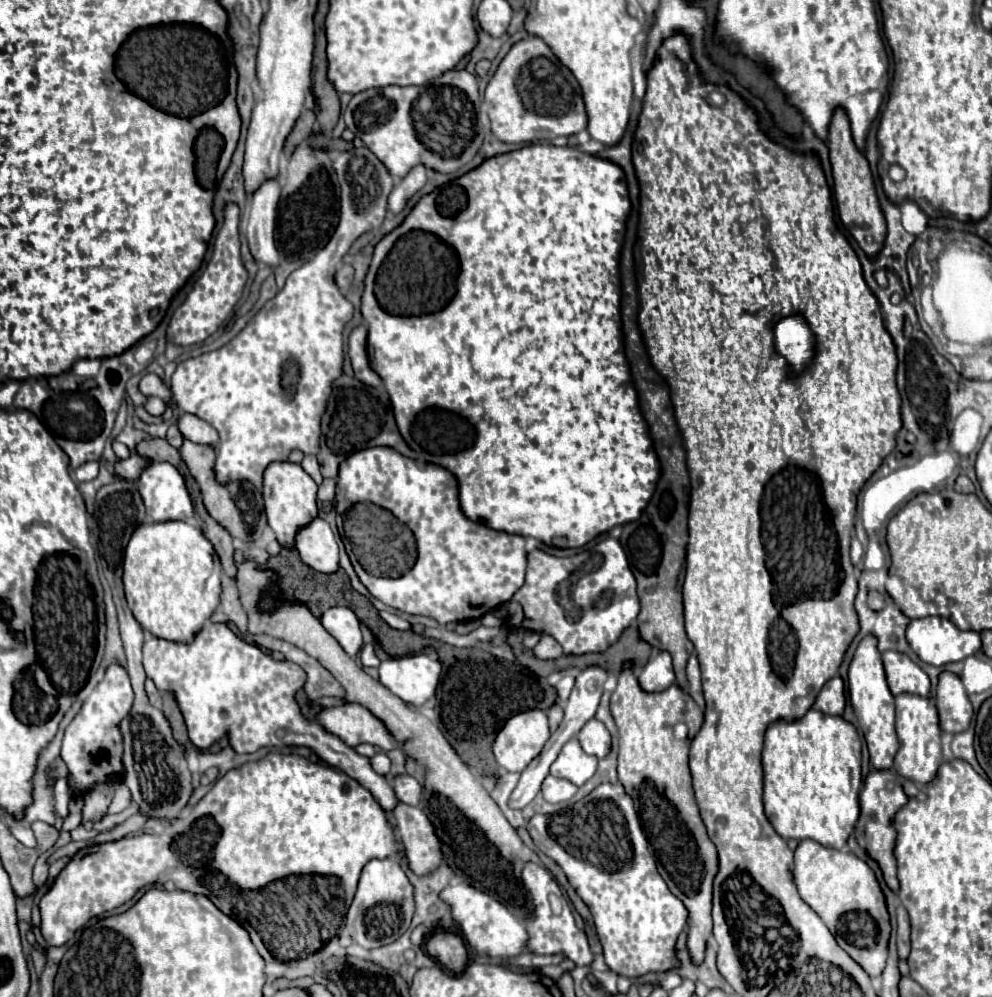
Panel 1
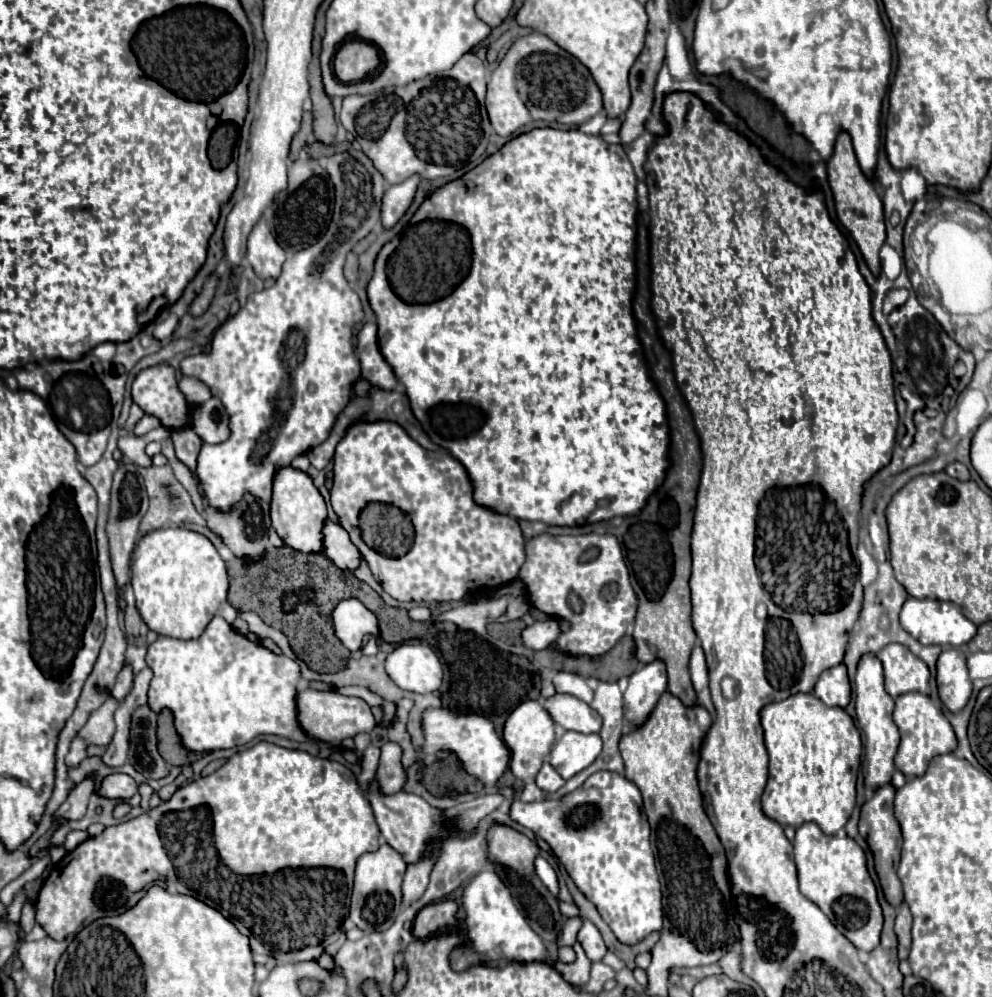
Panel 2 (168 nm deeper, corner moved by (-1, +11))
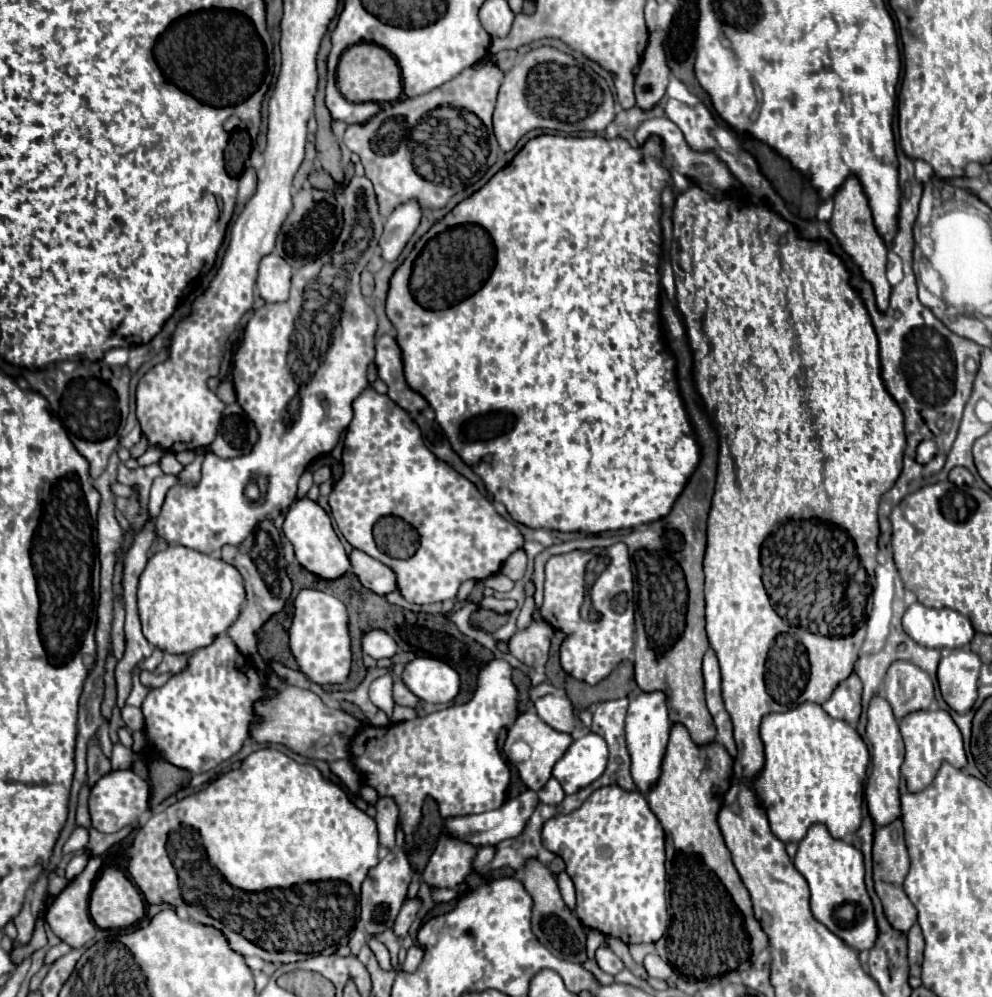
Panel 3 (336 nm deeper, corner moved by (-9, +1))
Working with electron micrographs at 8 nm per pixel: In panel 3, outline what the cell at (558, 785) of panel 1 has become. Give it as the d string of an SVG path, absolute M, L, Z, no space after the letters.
M550 778L546 782L546 786L538 792L538 796L540 796L542 804L554 804L556 806L556 804L560 804L564 800L564 790L562 790L562 786L560 786L560 782L556 778Z

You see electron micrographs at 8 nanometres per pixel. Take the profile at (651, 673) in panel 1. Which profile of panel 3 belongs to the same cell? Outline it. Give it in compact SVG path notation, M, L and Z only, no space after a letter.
M640 692L630 702L630 708L628 708L626 746L628 746L628 754L632 760L632 778L642 794L648 794L660 778L660 772L662 772L660 766L662 766L662 758L666 752L668 736L670 736L670 720L668 720L666 696L662 692L652 692L652 694Z

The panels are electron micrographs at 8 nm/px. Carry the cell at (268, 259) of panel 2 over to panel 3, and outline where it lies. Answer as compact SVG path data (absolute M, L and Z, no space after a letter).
M276 254L260 262L258 294L264 302L286 302L290 290L290 266Z

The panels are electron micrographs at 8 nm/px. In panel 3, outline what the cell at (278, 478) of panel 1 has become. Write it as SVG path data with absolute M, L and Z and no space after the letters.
M308 498L296 500L286 514L282 530L284 530L286 538L292 542L298 562L308 572L312 572L312 574L316 574L318 578L324 578L324 580L336 580L336 578L342 578L348 572L348 568L350 568L348 554L344 552L344 546L340 544L340 540L338 540L338 536L332 528L330 516L316 502L308 500Z

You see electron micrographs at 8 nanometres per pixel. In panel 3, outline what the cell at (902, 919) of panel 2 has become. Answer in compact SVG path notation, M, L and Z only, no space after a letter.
M914 924L908 932L908 960L910 960L910 974L912 976L920 976L922 952L924 952L924 938L922 938L920 926Z

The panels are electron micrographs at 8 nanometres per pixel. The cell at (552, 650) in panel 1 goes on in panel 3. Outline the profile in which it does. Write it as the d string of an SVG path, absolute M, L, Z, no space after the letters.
M544 620L532 622L528 628L518 630L510 640L508 640L508 650L514 658L524 662L526 666L544 666L548 660L548 650L550 650L550 640L552 640L552 626L546 624Z

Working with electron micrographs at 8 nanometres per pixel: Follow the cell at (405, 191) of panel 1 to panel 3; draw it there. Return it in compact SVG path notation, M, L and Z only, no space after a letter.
M410 200L406 204L398 206L390 214L390 218L384 222L384 232L382 232L382 238L378 244L382 248L382 258L386 262L394 262L402 254L406 242L412 238L414 230L420 224L420 216L422 216L422 212L420 212L418 204L414 200Z

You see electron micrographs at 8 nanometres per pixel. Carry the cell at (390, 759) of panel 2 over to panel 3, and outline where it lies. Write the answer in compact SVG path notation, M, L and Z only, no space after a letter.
M382 798L376 802L376 828L378 828L378 838L380 846L384 848L394 848L396 840L396 826L398 826L398 806L392 798Z

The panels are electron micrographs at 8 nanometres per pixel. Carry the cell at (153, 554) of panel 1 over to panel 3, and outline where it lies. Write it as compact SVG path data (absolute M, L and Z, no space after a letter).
M168 546L166 550L156 552L142 576L140 576L140 586L138 586L138 612L142 620L142 632L146 640L170 654L190 654L198 648L204 648L214 642L216 636L224 634L232 622L236 622L240 608L244 604L246 590L244 590L244 580L240 572L226 564L224 560L216 560L208 554L202 554L198 550L186 548L186 546Z

